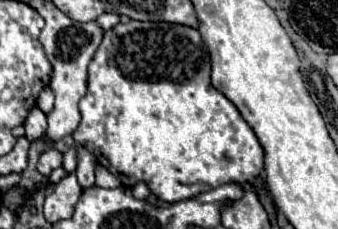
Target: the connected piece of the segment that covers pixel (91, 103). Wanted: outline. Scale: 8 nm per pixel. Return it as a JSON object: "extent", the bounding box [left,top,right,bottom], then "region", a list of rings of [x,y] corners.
{"extent":[73,20,263,202],"region":[[[137,20],[117,24],[105,32],[89,64],[87,94],[79,102],[81,122],[73,136],[75,142],[85,146],[127,188],[145,182],[165,202],[187,200],[229,182],[251,182],[263,170],[263,148],[235,104],[211,86],[209,72],[209,52],[195,28]]]}

